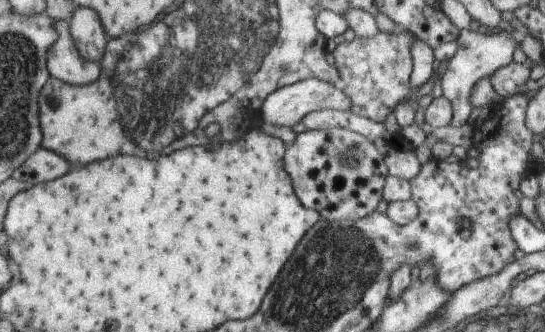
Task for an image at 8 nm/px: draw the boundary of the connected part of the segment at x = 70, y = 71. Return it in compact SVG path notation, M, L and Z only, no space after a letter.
M58 20L60 38L50 50L48 64L53 76L78 86L88 86L103 76L103 63L90 61L82 55L72 34L71 22Z

